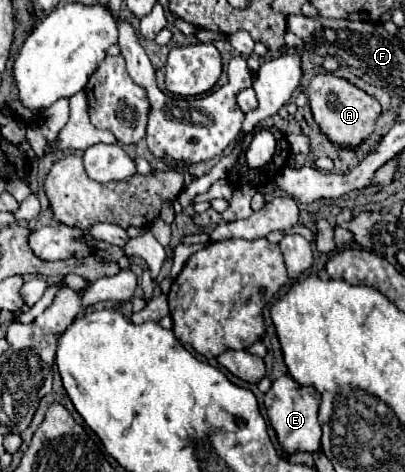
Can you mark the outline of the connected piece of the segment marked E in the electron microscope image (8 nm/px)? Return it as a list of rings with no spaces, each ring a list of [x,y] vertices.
[[[281,376],[273,382],[271,390],[265,394],[265,408],[269,422],[277,432],[279,444],[287,454],[291,452],[317,452],[321,448],[321,426],[317,422],[321,394],[313,386],[299,386],[291,376]]]

